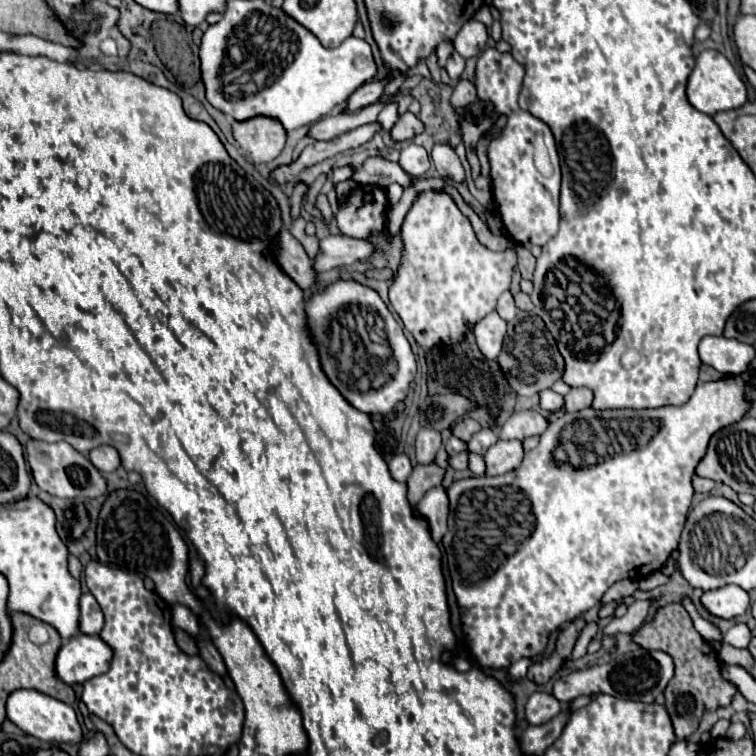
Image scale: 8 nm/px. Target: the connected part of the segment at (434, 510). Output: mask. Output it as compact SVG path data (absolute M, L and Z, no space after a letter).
M436 486L428 490L428 494L414 506L416 514L428 518L432 538L434 542L440 542L442 536L448 530L448 512L450 512L450 502L444 486Z

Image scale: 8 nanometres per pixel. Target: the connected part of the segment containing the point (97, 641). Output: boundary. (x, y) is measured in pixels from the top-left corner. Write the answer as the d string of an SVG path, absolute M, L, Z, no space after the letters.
M78 634L62 644L58 658L56 658L56 672L58 672L60 680L64 680L66 684L72 686L72 684L82 684L88 678L104 674L108 670L110 662L112 662L112 648L100 636Z

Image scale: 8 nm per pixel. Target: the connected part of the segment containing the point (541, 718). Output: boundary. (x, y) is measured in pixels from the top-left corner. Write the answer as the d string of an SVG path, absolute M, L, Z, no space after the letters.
M534 692L526 704L526 720L528 724L544 724L552 720L562 710L562 704L546 692Z

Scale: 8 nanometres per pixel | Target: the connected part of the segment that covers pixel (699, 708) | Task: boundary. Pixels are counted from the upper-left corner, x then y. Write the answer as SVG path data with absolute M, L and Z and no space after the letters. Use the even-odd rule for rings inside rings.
M668 604L668 606L660 608L656 612L654 620L650 624L646 624L640 632L634 634L634 642L638 642L646 650L664 650L674 658L676 672L674 672L674 678L670 680L670 684L666 688L666 708L668 708L668 714L672 718L674 732L676 732L678 740L684 740L690 734L694 734L694 730L698 728L700 716L708 706L726 704L724 700L732 700L734 686L724 682L724 678L720 674L720 664L718 664L716 652L694 630L692 618L684 610L684 606ZM720 688L724 688L724 690L728 688L724 700L720 696Z

